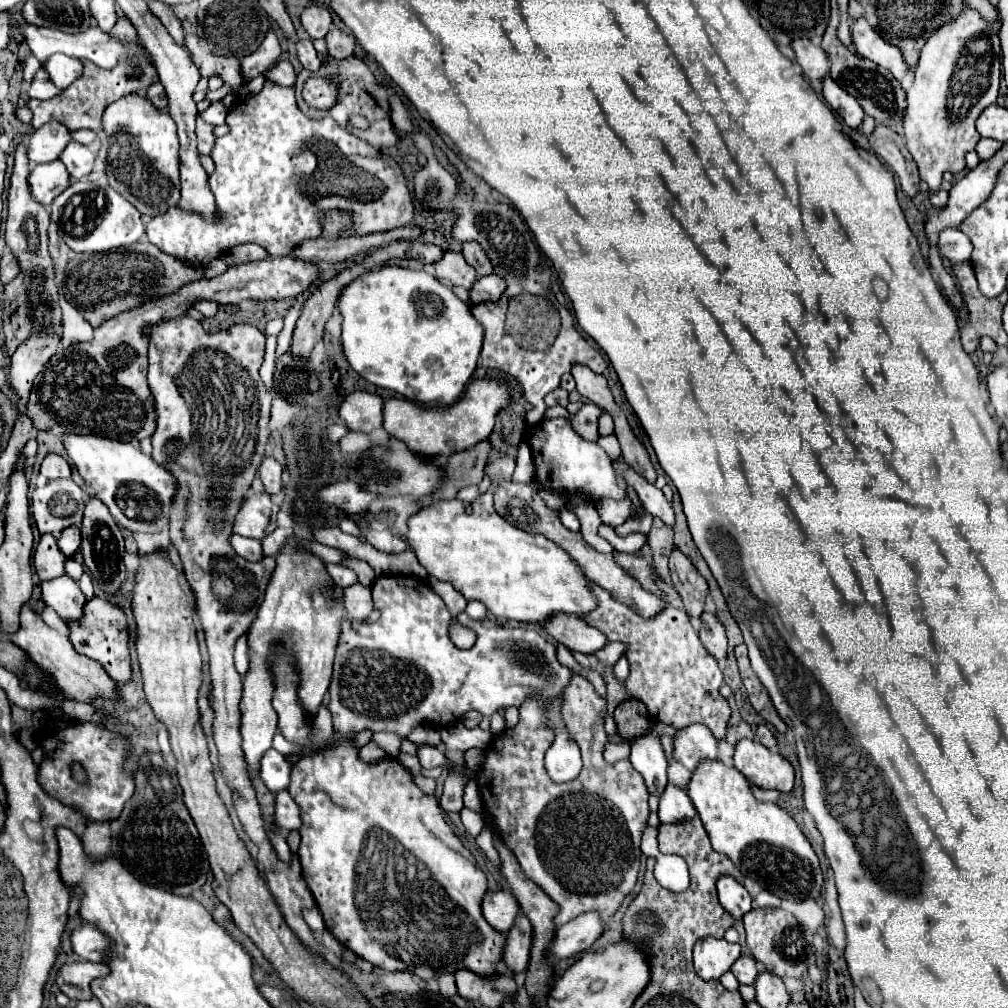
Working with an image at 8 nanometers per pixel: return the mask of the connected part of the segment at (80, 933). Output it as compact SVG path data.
M92 924L74 928L70 932L70 942L72 942L72 952L80 960L88 960L88 962L104 960L104 946L108 942L106 942L106 936L102 932L98 932Z

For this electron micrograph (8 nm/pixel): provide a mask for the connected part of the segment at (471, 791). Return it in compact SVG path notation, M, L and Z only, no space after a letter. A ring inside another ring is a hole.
M468 782L464 788L464 808L470 808L474 812L482 812L482 800L480 800L480 792L476 782Z

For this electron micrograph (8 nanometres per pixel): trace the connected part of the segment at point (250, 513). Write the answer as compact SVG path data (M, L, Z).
M248 492L240 516L236 516L236 524L232 524L232 532L246 536L246 538L258 538L262 540L276 528L276 514L278 504L272 502L270 494L256 494Z

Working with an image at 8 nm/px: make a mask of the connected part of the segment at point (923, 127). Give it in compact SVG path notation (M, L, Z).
M964 6L964 12L950 24L934 32L922 48L918 66L914 70L914 86L906 94L904 138L906 146L918 164L920 178L936 192L942 184L944 172L964 172L966 152L974 150L980 134L974 122L982 110L996 102L1000 84L1000 22L994 26Z

